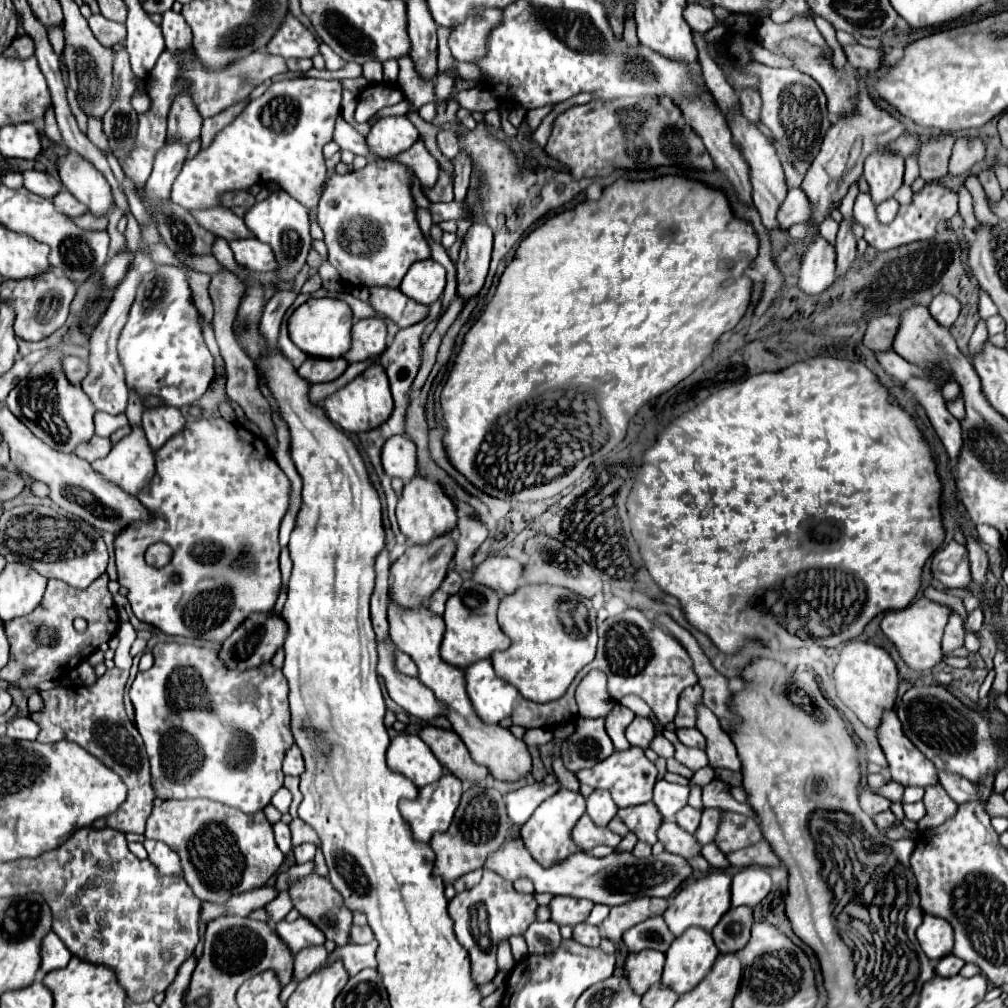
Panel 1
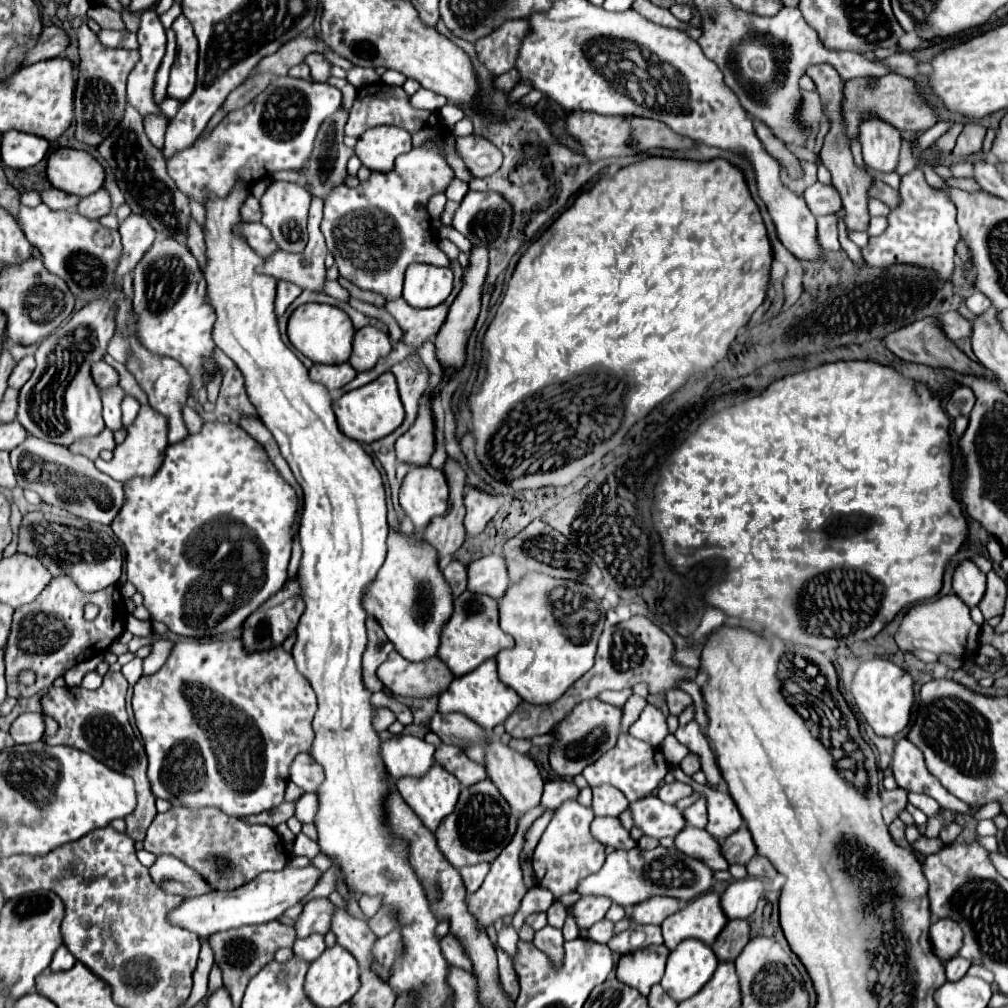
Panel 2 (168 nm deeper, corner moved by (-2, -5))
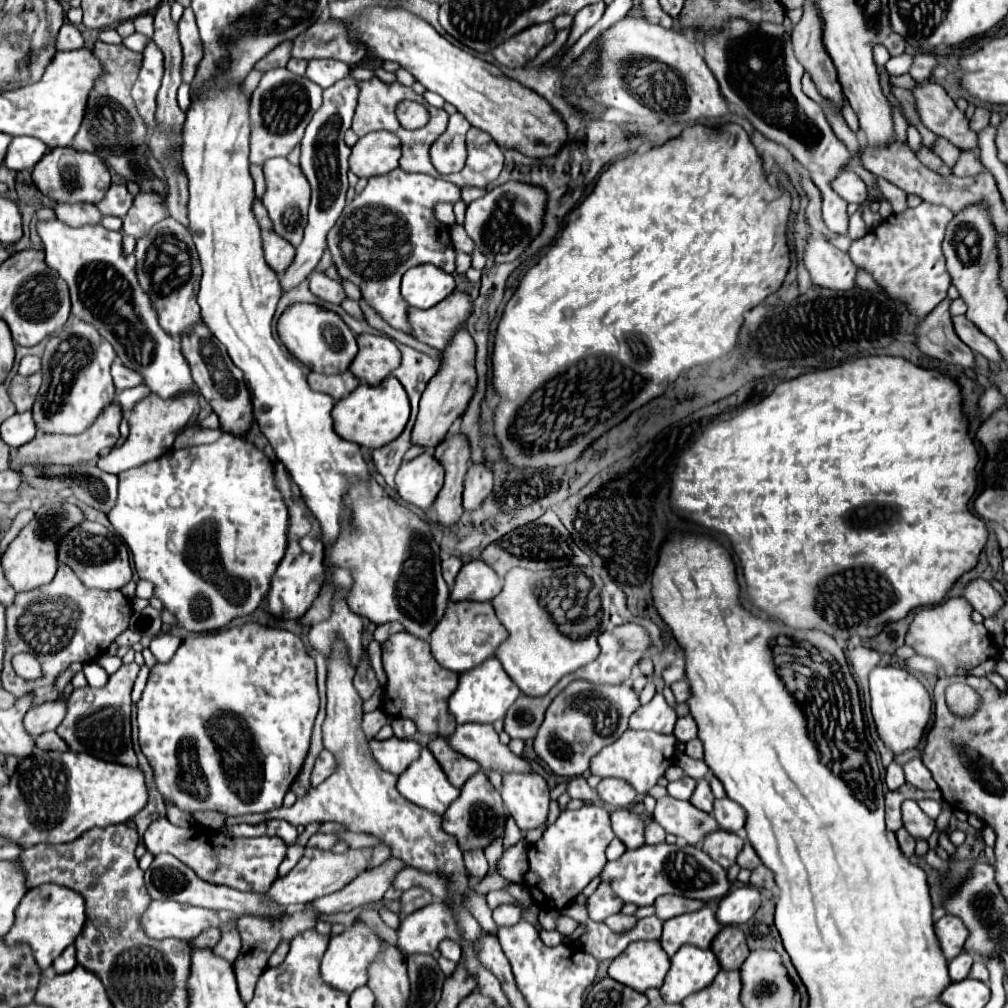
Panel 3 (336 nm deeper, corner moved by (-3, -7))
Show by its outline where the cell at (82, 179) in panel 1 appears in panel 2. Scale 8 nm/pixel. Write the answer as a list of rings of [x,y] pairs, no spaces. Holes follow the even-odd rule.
[[[57,147],[47,157],[47,179],[53,187],[79,197],[99,191],[105,183],[103,165],[85,149]]]

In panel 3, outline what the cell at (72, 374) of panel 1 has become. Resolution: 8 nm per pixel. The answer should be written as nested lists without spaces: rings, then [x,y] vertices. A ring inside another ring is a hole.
[[[114,361],[112,377],[114,377],[114,385],[118,391],[130,389],[130,387],[136,387],[142,383],[142,377],[136,371],[130,371],[128,367],[124,367],[120,361]]]

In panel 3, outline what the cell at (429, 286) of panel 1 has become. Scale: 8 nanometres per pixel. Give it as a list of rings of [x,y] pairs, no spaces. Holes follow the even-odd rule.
[[[418,265],[402,277],[402,297],[408,305],[418,309],[430,309],[446,299],[456,287],[452,275],[434,265]]]

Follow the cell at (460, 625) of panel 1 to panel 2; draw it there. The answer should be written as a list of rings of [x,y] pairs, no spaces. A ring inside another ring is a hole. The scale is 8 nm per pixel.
[[[471,591],[461,593],[455,599],[455,611],[441,631],[441,645],[437,649],[437,657],[447,663],[455,677],[461,677],[473,669],[477,669],[483,661],[495,657],[501,649],[513,647],[513,637],[501,631],[497,601],[487,595],[477,595]]]

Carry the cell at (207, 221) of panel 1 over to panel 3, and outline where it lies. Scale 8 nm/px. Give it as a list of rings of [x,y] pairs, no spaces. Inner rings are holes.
[[[262,231],[262,243],[264,243],[264,253],[266,253],[266,263],[282,275],[282,271],[290,265],[290,259],[294,259],[294,247],[274,235],[274,231]]]

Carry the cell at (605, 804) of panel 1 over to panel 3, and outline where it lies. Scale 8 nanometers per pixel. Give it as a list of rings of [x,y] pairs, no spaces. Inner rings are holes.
[[[602,779],[596,787],[598,799],[610,807],[624,809],[630,807],[636,801],[634,789],[628,783],[622,783],[620,779]]]

